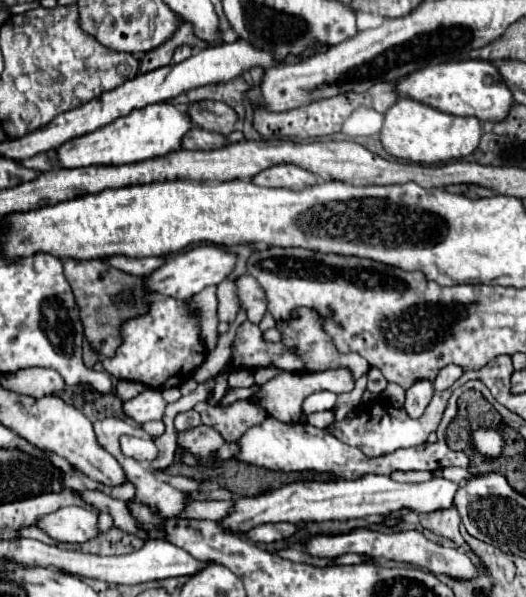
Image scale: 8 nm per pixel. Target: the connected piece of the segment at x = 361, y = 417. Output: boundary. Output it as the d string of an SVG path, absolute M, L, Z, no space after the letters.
M448 388L444 392L436 392L432 402L428 404L424 416L420 416L418 420L408 418L402 408L400 410L392 408L390 402L374 402L374 408L372 406L362 406L362 408L356 410L354 418L346 418L342 422L330 424L328 432L332 436L336 436L338 440L342 440L342 442L346 442L350 446L360 448L370 458L380 456L380 454L390 454L392 450L398 450L398 448L420 446L420 444L426 442L430 432L438 430L438 424L440 424L440 420L444 416L444 410L446 410L446 404L448 404L450 396L452 396L452 388Z

